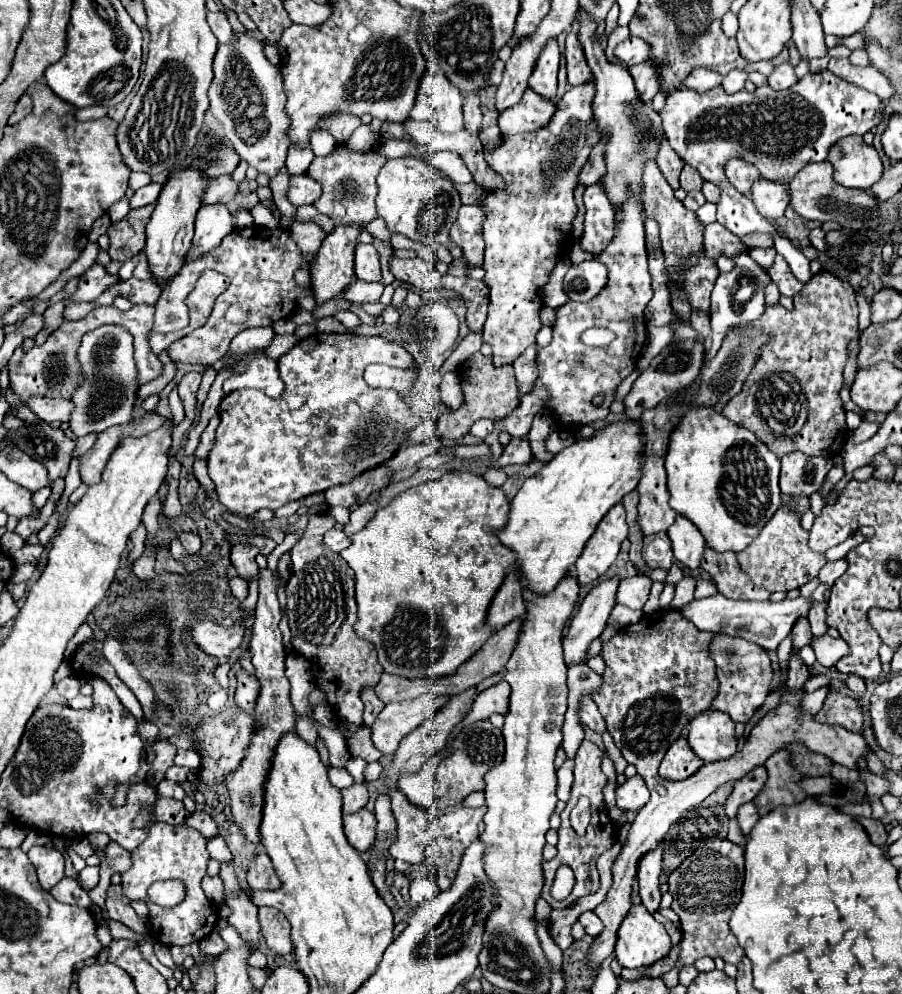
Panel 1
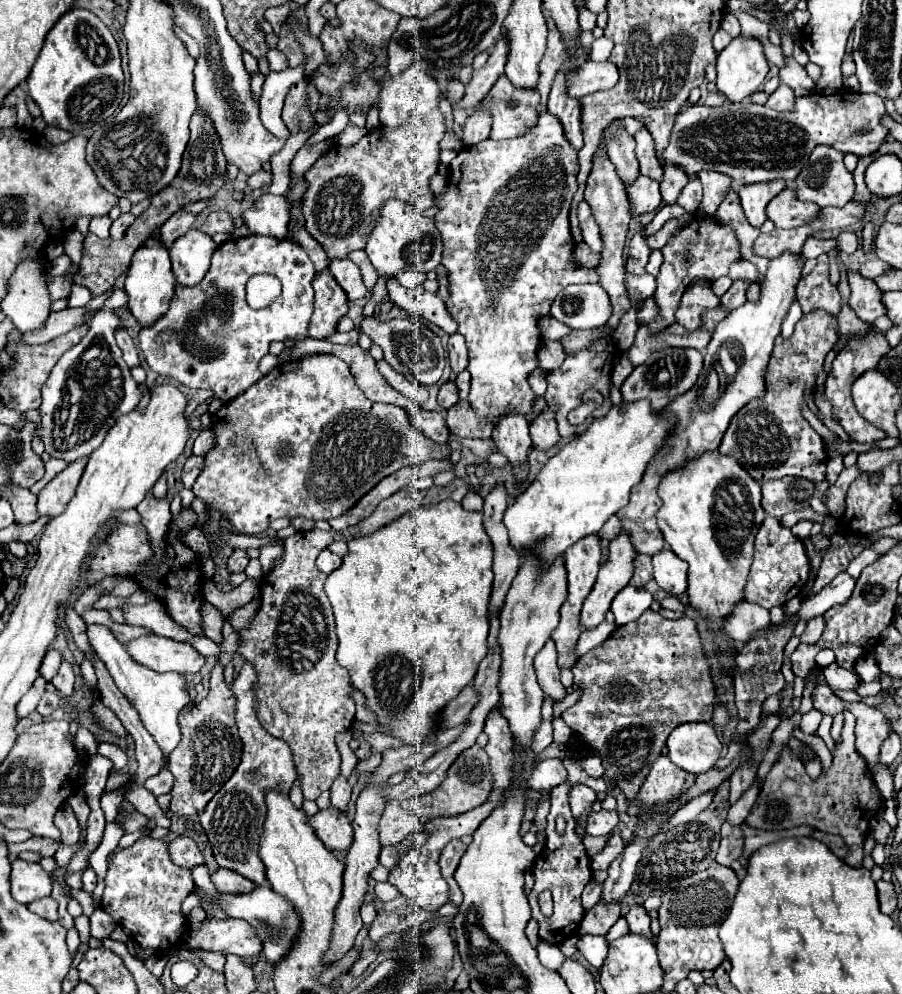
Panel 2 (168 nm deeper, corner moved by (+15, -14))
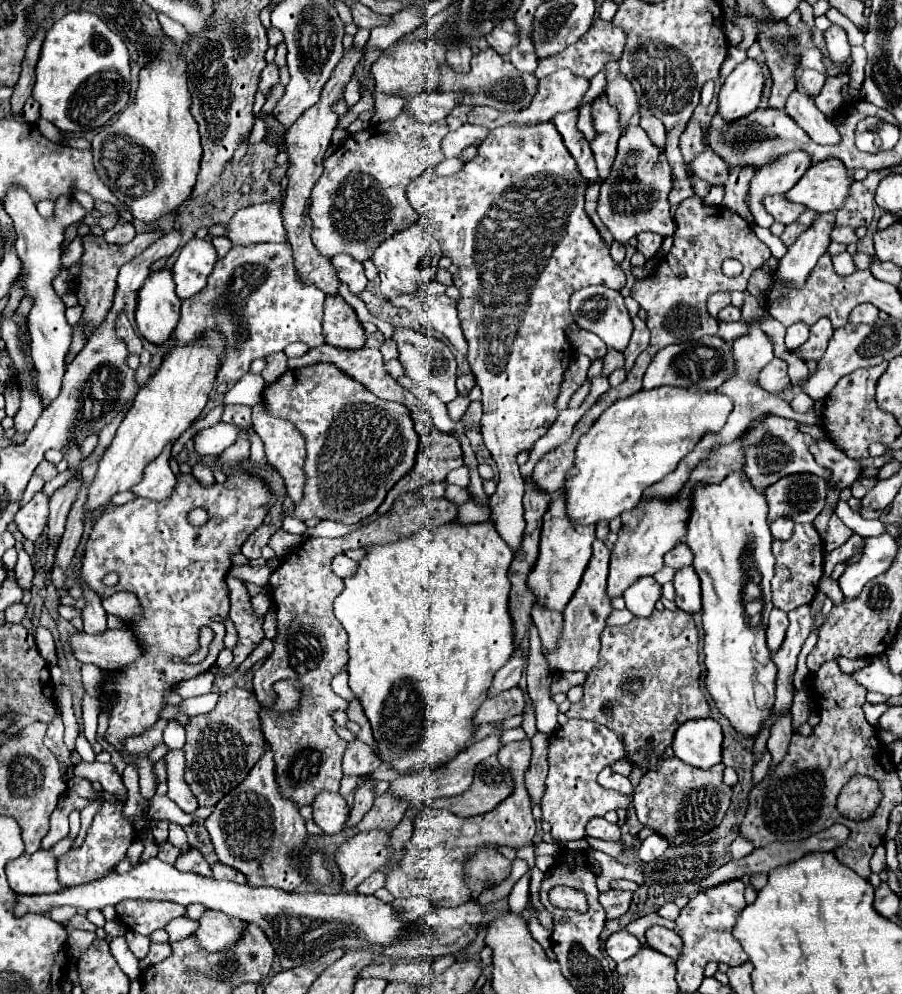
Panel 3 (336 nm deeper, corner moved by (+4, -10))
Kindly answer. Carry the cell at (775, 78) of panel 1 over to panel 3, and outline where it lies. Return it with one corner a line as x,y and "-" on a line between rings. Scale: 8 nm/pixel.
792,92
784,112
804,128
804,132
818,144
838,144
840,132
834,124
816,108
814,100
802,92

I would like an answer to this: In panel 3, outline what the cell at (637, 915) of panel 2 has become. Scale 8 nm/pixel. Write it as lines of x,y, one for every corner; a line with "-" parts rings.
652,926
646,932
646,944
652,950
656,950
656,952
668,956
668,958
672,958
674,962
678,960
680,948
682,948
680,936
674,930
668,930
668,928
662,928
662,926

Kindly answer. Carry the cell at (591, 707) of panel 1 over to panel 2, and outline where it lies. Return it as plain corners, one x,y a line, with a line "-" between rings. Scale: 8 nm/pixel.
553,640
545,644
545,648
535,656
535,672
541,690
553,700
553,704
561,702
567,692
559,680
559,666
557,666
557,650

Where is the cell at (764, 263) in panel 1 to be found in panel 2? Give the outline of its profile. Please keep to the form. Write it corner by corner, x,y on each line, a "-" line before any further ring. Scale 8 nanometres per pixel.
735,280
733,286
731,286
731,288
725,292
725,296
721,298
723,308
725,308
725,310
733,310
733,308
745,304
745,302
747,302
747,300
745,300
745,292
747,292
749,284
751,284
749,280

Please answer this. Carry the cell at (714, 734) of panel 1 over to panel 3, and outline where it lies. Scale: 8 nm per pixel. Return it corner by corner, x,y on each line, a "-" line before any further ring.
712,718
688,720
672,740
674,756
696,768
710,768
722,762
722,730

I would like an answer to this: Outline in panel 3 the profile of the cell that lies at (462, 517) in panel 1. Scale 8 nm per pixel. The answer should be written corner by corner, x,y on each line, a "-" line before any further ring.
490,522
480,524
442,524
438,528
424,528
420,534
398,540
396,544
386,546
370,546
366,548
368,554
364,560
360,560
360,568
356,576
344,580
344,590
334,600
334,616
340,620
348,634
348,674
350,674
350,690
360,700
366,718
372,724
372,734
376,742
376,754
382,762
390,764
390,768
398,770
400,774
406,774
408,768
412,772
416,770
436,770
442,768
448,760
452,760
458,752
466,750
468,744
474,738
476,728
472,728
472,716
480,708
480,704
486,700
484,692
492,686
492,676
508,662
508,658
514,652
514,636
512,636
512,616
508,616
508,592
510,592
510,580
506,576
508,566
514,558
514,552
500,540
500,534

